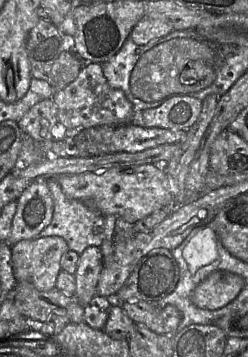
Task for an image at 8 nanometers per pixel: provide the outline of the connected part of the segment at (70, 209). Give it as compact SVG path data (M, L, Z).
M57 177L48 179L47 184L53 199L53 214L50 224L39 236L60 236L79 255L87 247L100 247L106 240L101 233L103 215L84 201L68 198Z

